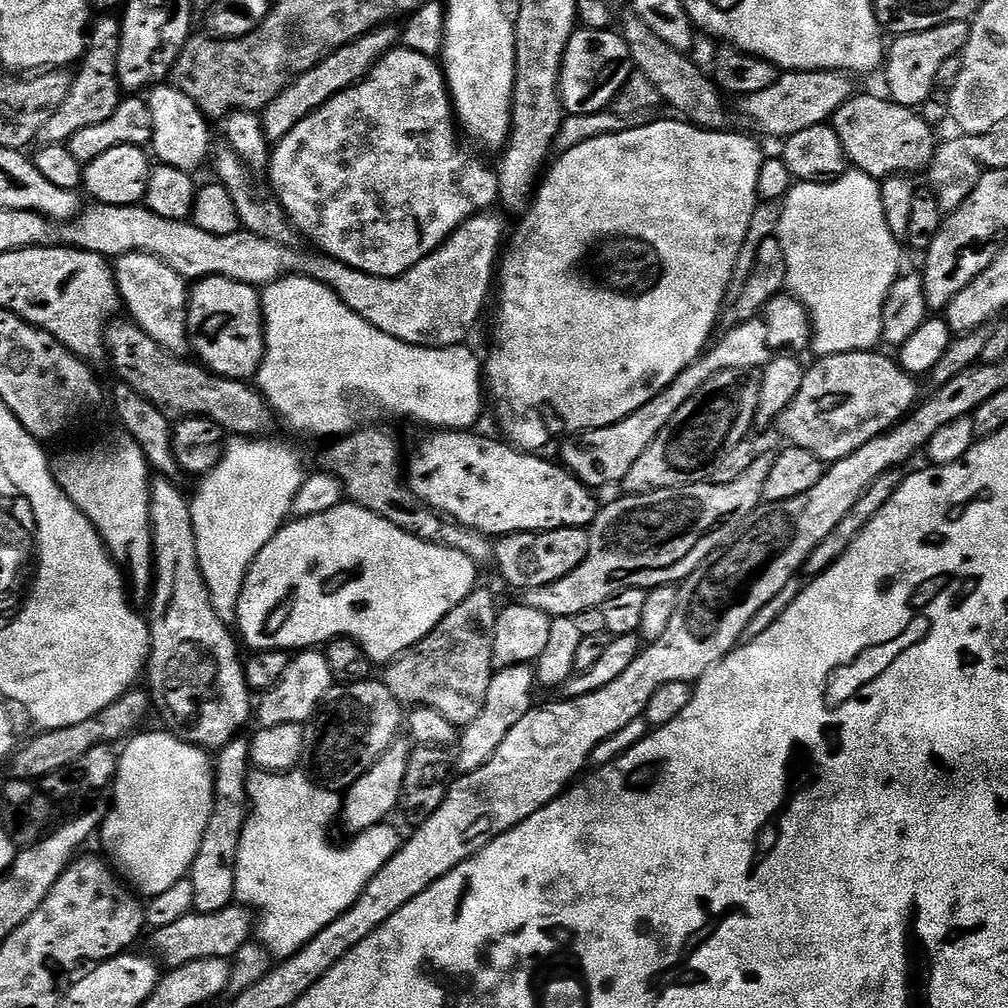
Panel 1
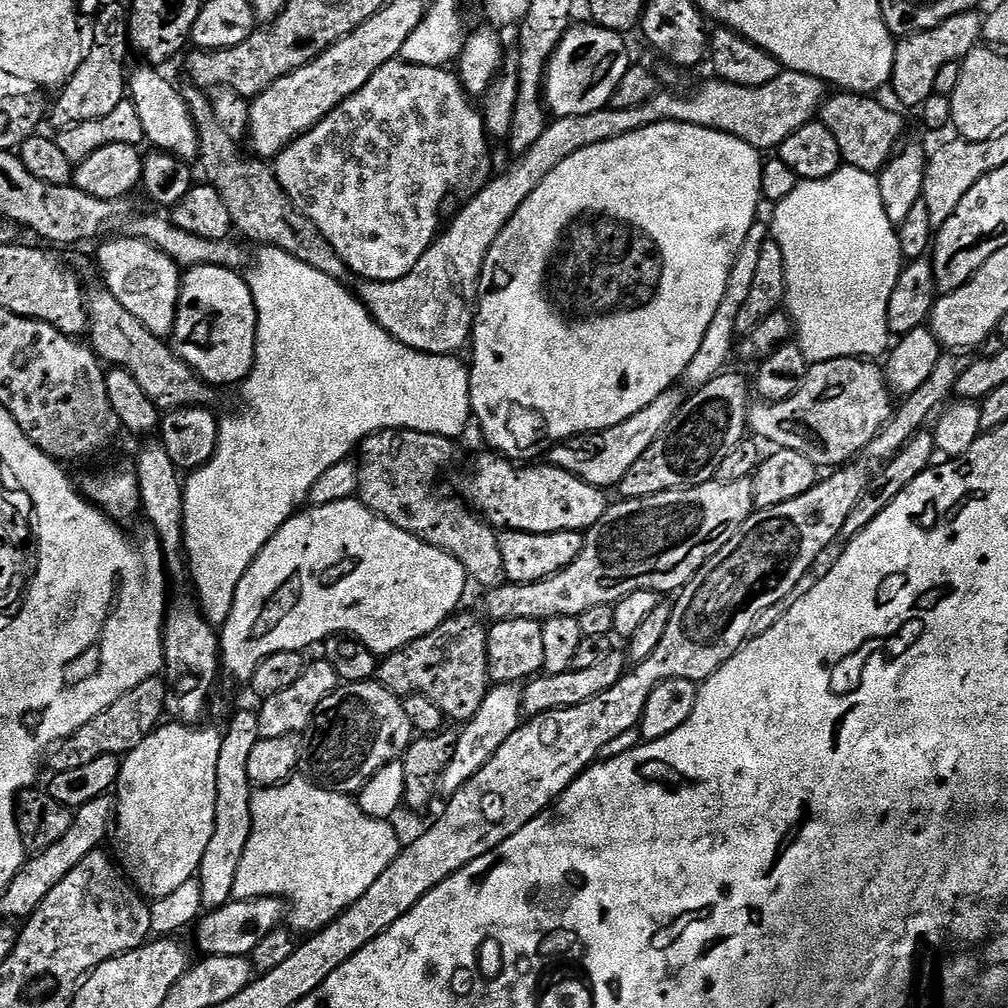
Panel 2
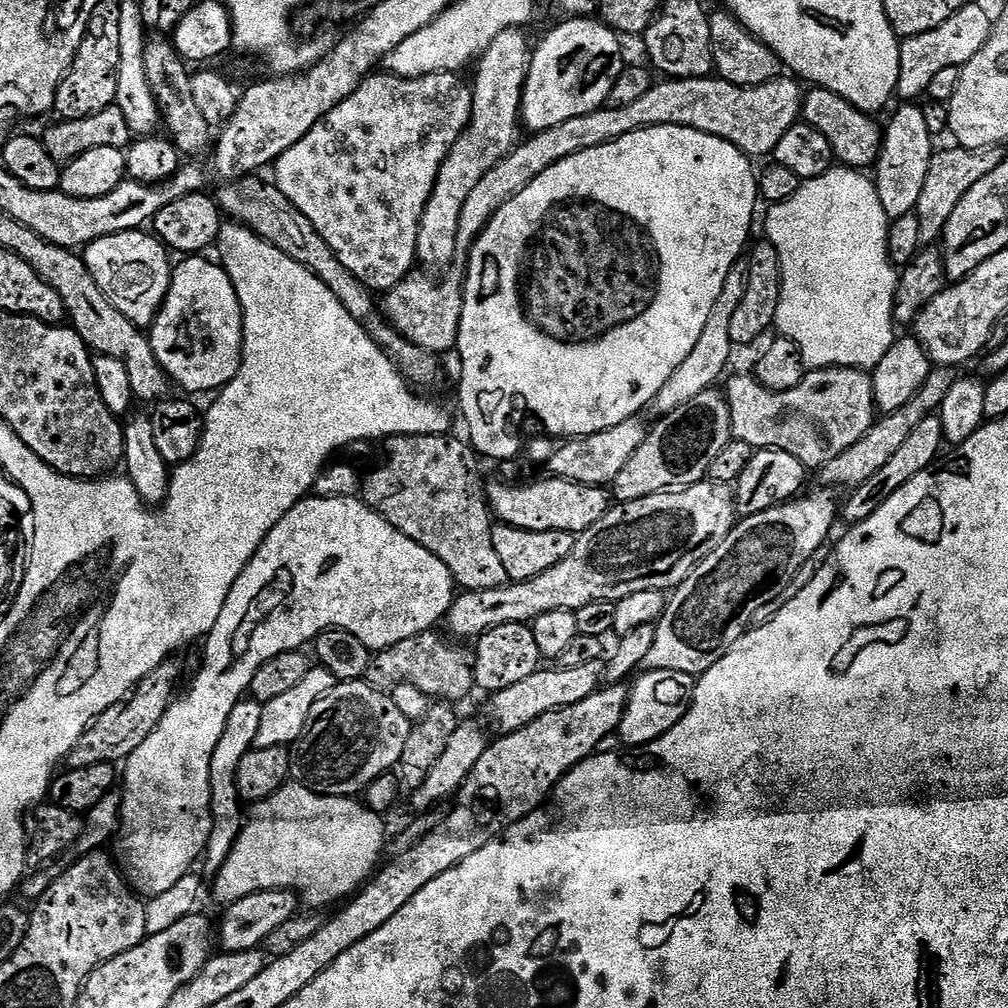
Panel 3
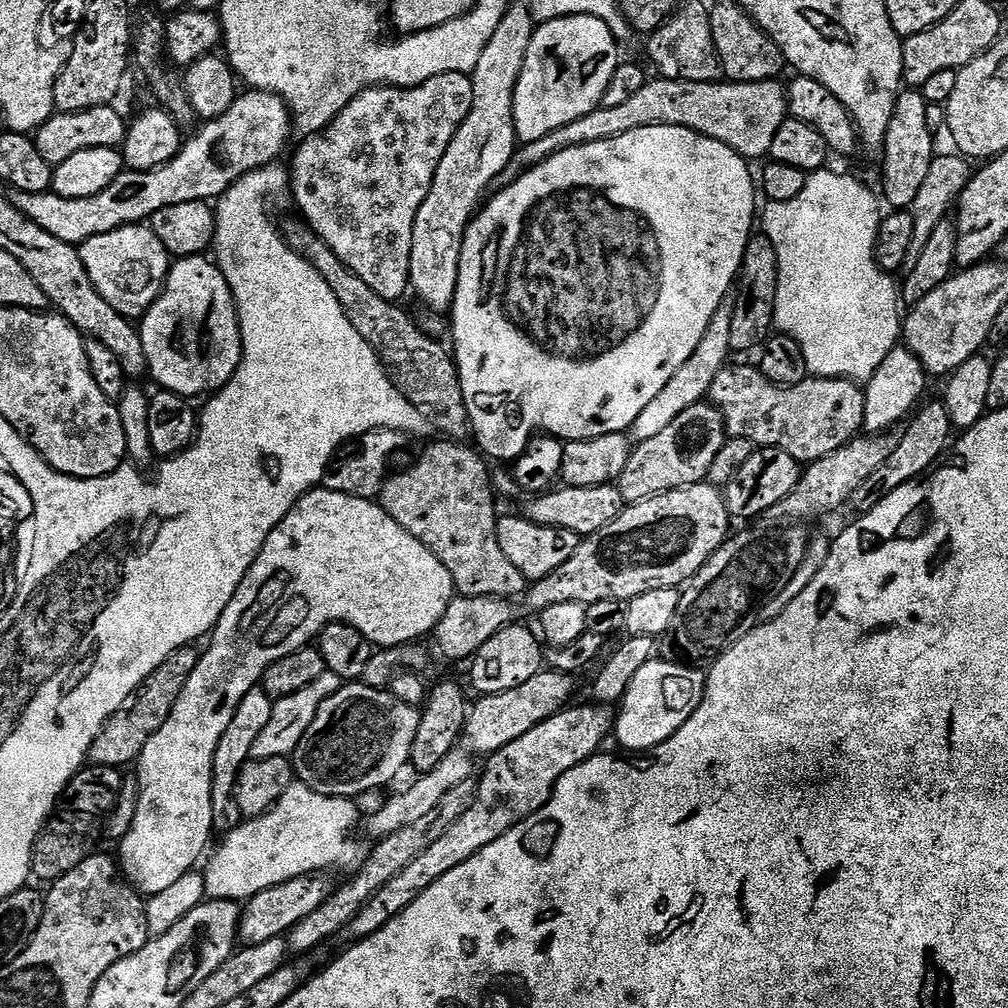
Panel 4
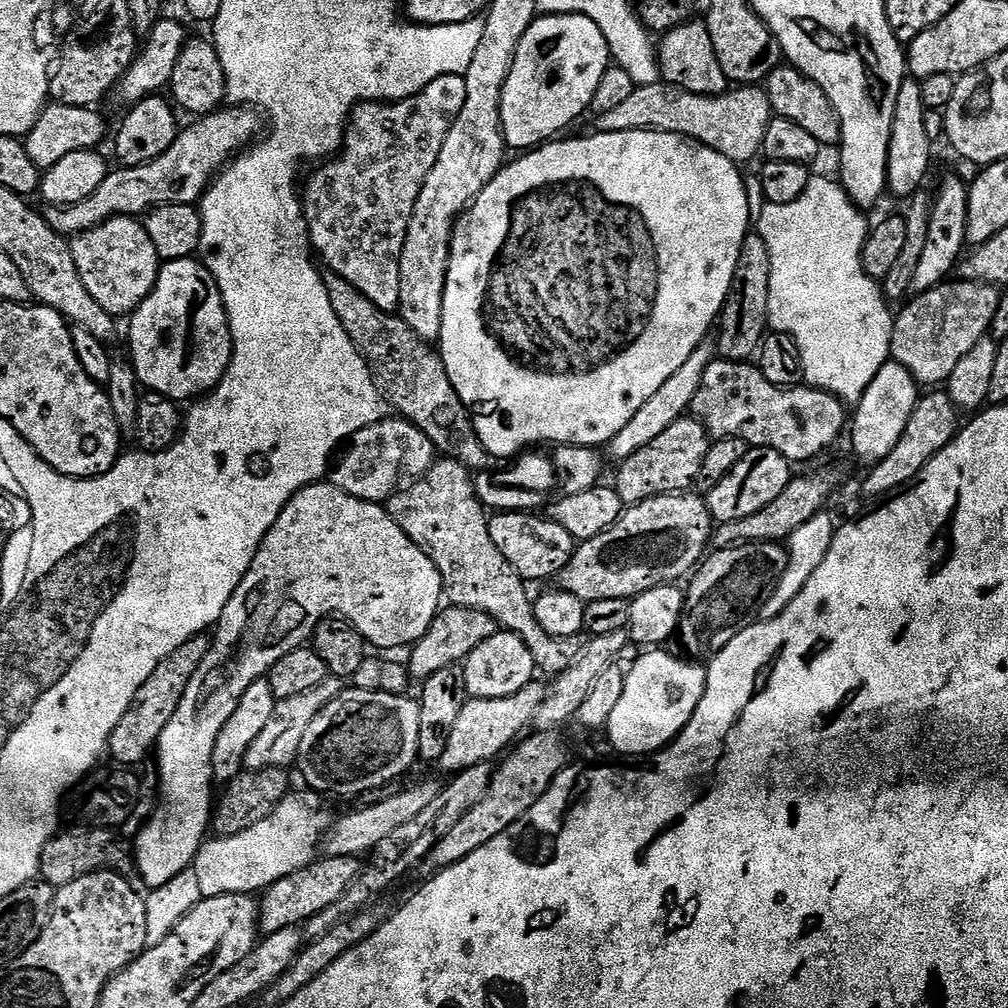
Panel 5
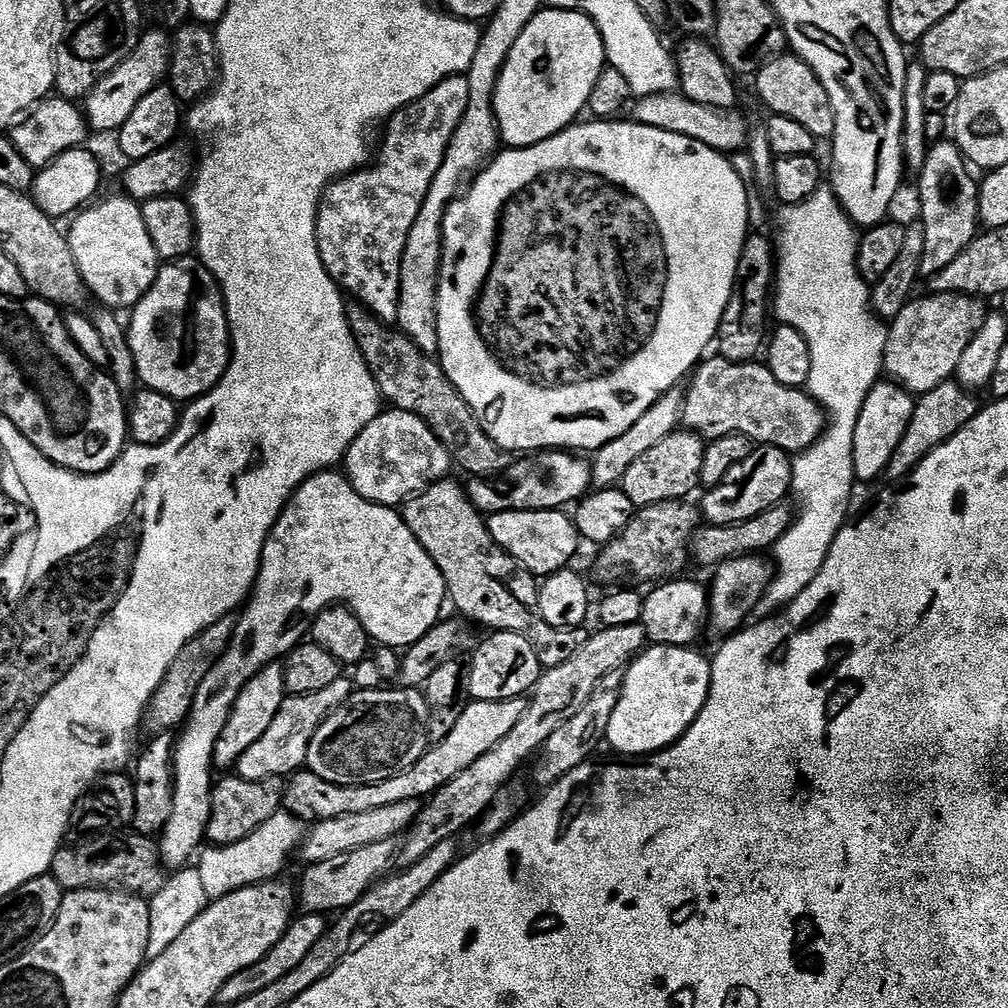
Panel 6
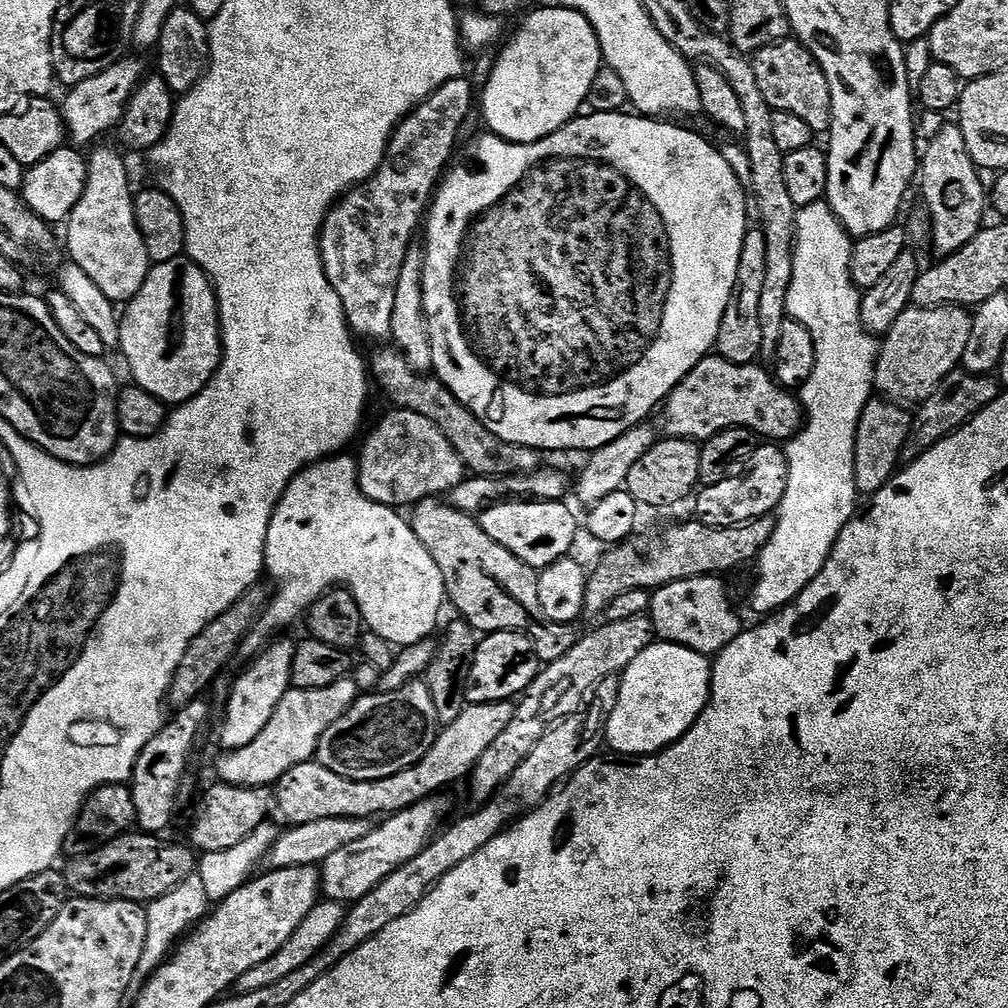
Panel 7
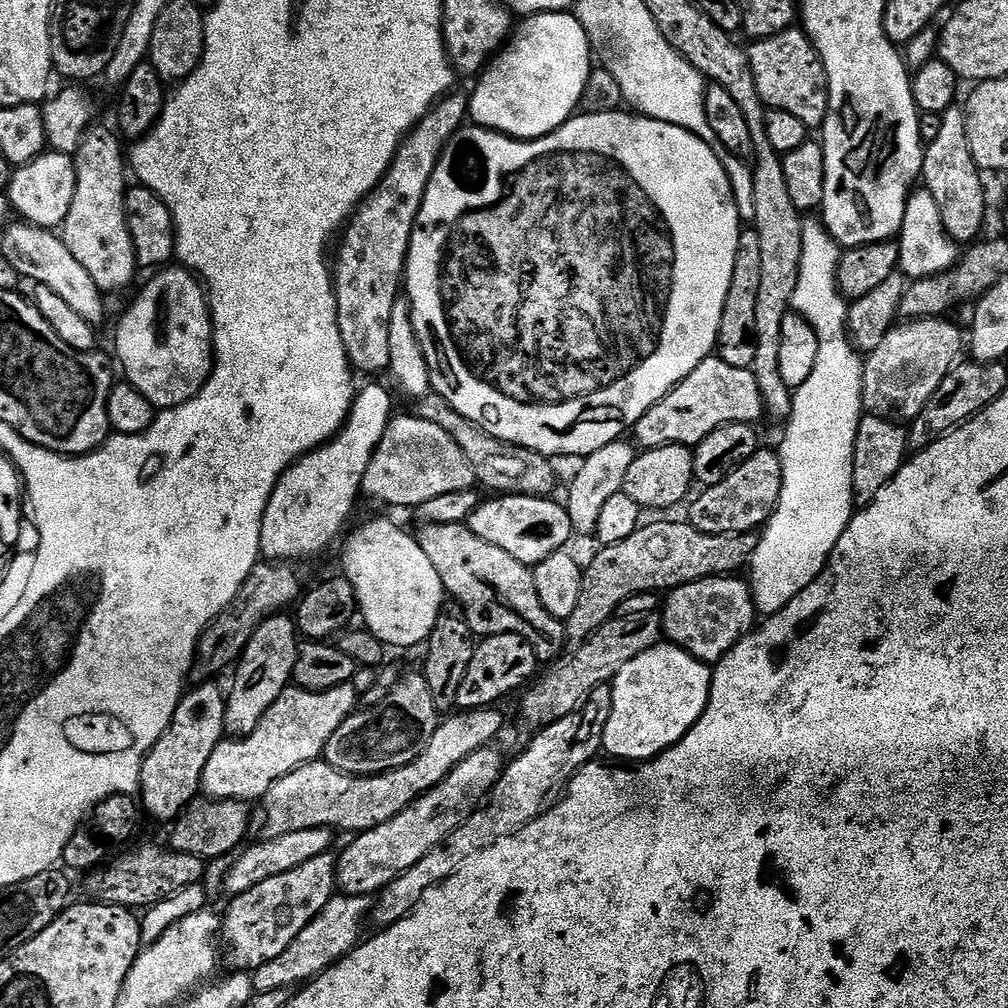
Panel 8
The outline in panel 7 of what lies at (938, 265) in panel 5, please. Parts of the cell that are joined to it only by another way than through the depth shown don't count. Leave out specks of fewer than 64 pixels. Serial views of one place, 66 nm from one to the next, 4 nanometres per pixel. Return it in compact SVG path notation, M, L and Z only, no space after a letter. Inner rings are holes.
M945 123L938 136L924 149L918 160L918 185L924 195L924 204L928 207L930 240L932 236L933 246L940 251L941 257L946 257L962 250L970 238L980 233L985 223L986 184L984 188L980 181L981 169L976 167L966 150L966 138L962 138L959 123Z

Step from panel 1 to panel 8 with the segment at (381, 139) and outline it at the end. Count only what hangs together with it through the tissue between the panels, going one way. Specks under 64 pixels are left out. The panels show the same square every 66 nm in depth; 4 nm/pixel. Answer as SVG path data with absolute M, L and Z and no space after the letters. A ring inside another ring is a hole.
M449 94L438 100L432 111L405 136L382 182L353 212L342 234L344 245L337 250L336 260L334 256L338 330L346 346L348 362L357 373L380 372L388 368L390 314L402 292L408 243L416 229L416 215L445 146L470 116L469 97L456 95Z

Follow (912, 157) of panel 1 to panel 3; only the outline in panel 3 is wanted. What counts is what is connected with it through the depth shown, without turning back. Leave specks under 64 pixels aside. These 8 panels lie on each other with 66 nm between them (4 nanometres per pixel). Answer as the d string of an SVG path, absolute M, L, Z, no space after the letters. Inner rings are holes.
M816 86L811 91L804 98L803 123L814 126L814 130L818 130L818 134L822 134L826 142L830 142L833 157L843 167L871 169L880 157L880 144L884 140L881 125L876 125L877 117L854 107L850 102L846 102L846 98L825 88Z

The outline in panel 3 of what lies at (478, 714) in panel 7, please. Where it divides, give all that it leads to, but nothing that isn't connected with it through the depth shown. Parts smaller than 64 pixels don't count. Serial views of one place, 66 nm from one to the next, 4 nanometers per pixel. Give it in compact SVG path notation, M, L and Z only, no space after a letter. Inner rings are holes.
M590 662L587 666L575 668L544 666L530 674L530 678L522 678L522 682L517 682L515 686L506 686L506 690L491 693L492 705L488 708L488 716L497 733L517 732L530 726L530 722L542 718L542 714L550 714L590 698L590 694L600 691L605 680L606 668L601 662Z

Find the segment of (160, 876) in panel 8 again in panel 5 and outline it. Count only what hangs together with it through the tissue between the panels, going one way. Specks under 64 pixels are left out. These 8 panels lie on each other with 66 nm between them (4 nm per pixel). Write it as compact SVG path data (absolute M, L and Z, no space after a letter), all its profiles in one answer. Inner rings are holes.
M79 826L69 832L57 831L52 839L46 842L40 858L39 879L55 890L82 878L91 872L111 870L128 874L134 868L134 848L127 839L121 838L115 831L95 826ZM120 839L120 840L119 840ZM128 843L128 844L127 844Z

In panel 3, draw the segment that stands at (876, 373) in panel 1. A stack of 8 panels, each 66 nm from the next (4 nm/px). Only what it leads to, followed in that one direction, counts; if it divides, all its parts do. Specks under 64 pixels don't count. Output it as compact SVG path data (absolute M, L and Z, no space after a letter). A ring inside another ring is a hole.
M817 368L809 371L798 386L790 390L775 392L762 386L755 375L727 377L726 395L732 418L732 435L746 442L753 450L777 448L794 454L805 469L819 470L830 458L838 458L842 450L850 450L866 430L870 430L878 419L876 402L872 398L872 377L862 368Z

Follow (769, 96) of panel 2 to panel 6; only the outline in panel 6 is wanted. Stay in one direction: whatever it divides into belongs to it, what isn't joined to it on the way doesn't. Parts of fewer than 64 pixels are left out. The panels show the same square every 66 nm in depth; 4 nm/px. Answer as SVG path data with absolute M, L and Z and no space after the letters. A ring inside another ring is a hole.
M679 91L663 92L641 96L631 105L631 119L642 126L650 126L658 130L666 130L670 134L682 134L686 138L694 138L716 152L736 154L745 147L748 139L749 125L739 116L739 111L714 106L702 106Z

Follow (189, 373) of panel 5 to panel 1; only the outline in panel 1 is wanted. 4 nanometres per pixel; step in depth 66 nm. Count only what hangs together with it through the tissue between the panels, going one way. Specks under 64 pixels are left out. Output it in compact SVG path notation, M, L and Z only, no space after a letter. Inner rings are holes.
M207 276L205 280L195 281L191 285L190 295L188 298L188 334L190 337L190 348L194 353L195 359L199 361L203 367L209 372L215 372L218 376L225 376L231 380L251 381L256 373L260 370L260 364L264 361L264 305L262 296L259 291L251 284L243 284L242 282L234 282L230 278L222 278L221 276Z

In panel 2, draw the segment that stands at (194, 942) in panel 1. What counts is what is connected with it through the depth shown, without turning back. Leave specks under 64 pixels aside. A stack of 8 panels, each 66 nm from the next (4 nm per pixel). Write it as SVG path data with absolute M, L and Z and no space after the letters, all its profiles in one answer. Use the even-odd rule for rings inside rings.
M255 896L253 900L233 899L220 908L205 911L196 920L196 944L204 956L242 956L251 957L252 951L266 938L266 934L277 931L286 914L285 901L277 896Z

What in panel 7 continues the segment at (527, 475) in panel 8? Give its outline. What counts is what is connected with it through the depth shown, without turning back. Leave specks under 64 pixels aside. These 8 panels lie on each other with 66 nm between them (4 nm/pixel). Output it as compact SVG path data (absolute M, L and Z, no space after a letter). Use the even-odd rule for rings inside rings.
M380 346L376 353L370 356L370 376L376 384L393 400L397 409L405 408L414 414L422 414L422 418L430 418L438 430L446 436L450 446L462 458L465 469L473 476L515 476L521 472L527 474L535 472L541 467L542 456L537 449L519 448L517 444L506 442L490 430L486 430L484 423L479 420L467 406L458 402L454 394L441 380L428 374L415 372L406 362L403 352L395 346Z

